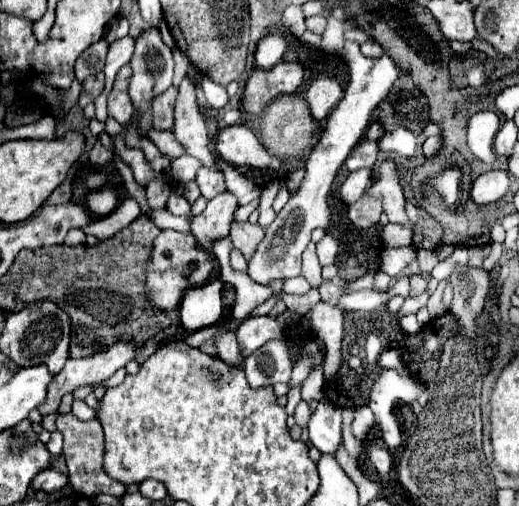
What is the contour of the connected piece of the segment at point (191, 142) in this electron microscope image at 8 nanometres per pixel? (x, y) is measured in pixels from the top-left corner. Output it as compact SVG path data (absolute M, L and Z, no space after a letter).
M183 77L181 85L177 87L179 95L175 101L175 125L173 133L181 145L185 145L187 153L197 157L205 167L207 163L215 165L209 149L207 149L207 125L197 105L195 85L189 77Z

